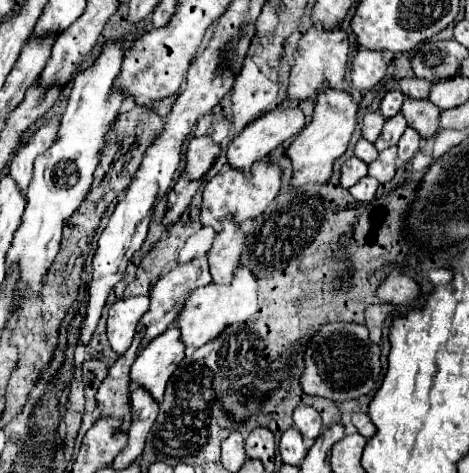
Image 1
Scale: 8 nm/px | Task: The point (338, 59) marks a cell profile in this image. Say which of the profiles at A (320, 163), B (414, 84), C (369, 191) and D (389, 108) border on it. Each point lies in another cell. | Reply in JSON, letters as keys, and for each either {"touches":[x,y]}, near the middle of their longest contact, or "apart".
{"A":{"touches":[322,87]},"B":"apart","C":"apart","D":"apart"}

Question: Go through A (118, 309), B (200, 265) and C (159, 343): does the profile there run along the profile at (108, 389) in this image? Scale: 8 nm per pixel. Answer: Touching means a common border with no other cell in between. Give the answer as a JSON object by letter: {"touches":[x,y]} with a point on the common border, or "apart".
{"A":{"touches":[131,343]},"B":{"touches":[142,336]},"C":{"touches":[131,366]}}

